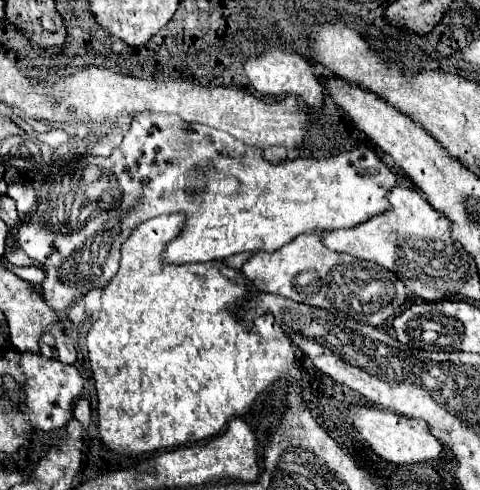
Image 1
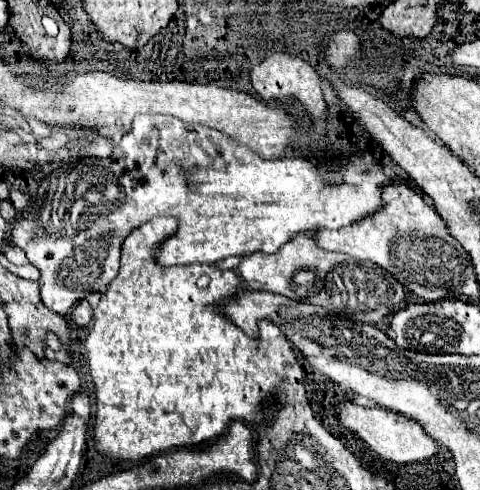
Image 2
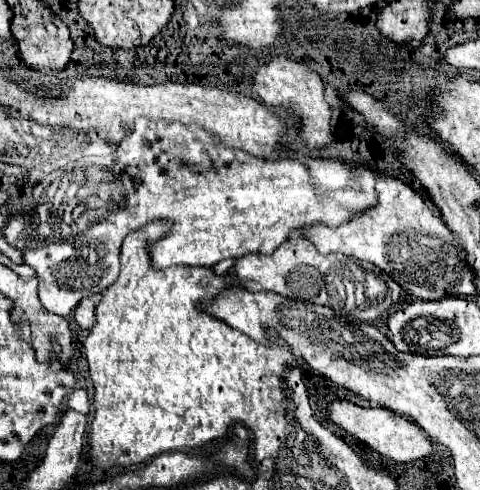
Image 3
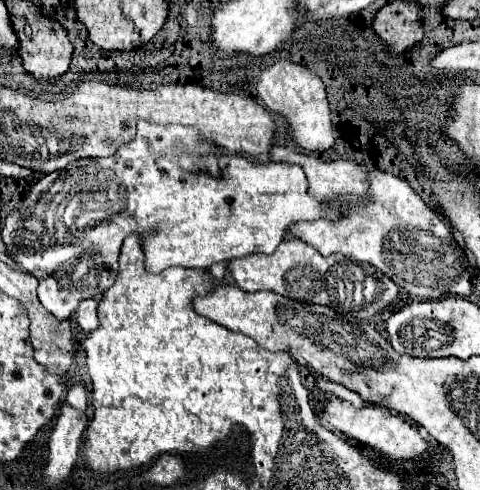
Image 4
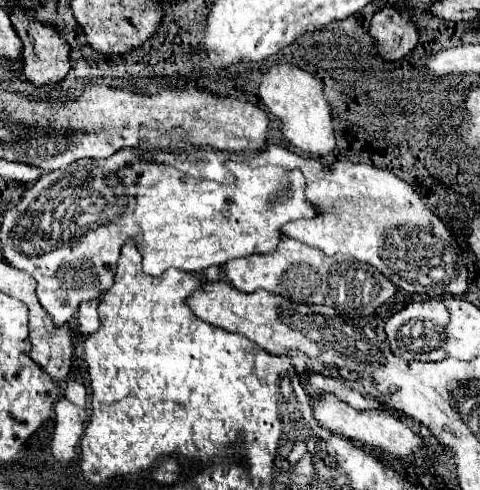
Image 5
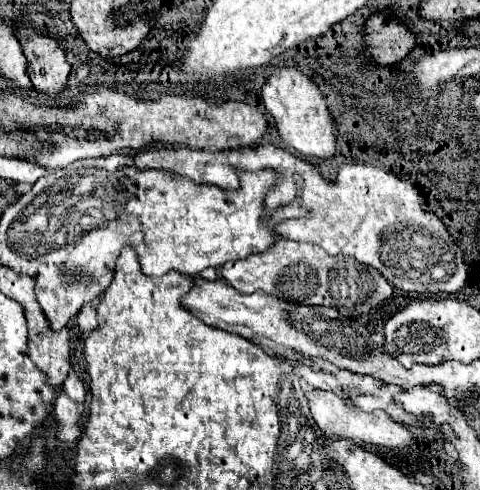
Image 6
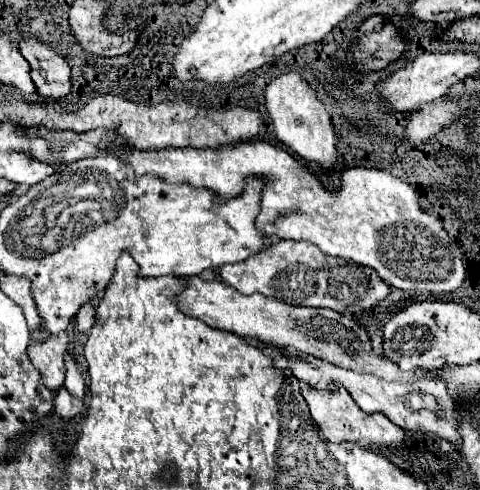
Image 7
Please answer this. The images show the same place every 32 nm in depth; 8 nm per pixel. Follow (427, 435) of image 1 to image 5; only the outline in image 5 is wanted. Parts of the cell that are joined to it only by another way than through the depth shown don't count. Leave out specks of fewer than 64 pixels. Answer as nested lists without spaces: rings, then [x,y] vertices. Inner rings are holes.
[[[322,394],[322,398],[318,398],[312,408],[314,408],[314,418],[318,420],[318,424],[322,428],[330,430],[332,434],[342,434],[350,440],[358,440],[362,444],[380,448],[380,450],[392,454],[394,458],[406,458],[406,456],[424,448],[424,442],[420,440],[420,434],[416,434],[412,428],[408,428],[408,424],[402,418],[392,416],[392,412],[386,410],[386,408],[354,410],[350,404],[342,402],[334,394]]]

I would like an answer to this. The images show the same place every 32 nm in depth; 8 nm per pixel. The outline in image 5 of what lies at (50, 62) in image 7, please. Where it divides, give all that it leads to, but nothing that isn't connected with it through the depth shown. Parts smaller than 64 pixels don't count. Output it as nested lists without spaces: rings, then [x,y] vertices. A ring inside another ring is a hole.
[[[16,4],[10,8],[10,20],[12,26],[16,30],[16,34],[22,40],[22,62],[24,62],[24,76],[30,78],[36,86],[44,86],[44,84],[56,84],[60,82],[68,70],[70,70],[70,44],[66,42],[66,38],[62,36],[62,32],[58,32],[54,26],[42,24],[40,20],[36,20],[32,16],[32,10]]]

